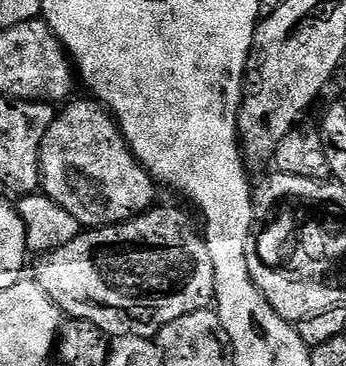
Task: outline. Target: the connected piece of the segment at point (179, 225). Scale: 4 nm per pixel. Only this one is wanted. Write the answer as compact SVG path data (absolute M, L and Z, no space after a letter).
M154 206L141 216L136 216L133 220L127 220L124 224L117 224L107 228L94 228L91 230L81 231L70 242L66 242L66 246L56 248L53 252L45 252L39 257L40 260L36 264L36 273L34 279L36 283L42 286L42 290L46 290L46 294L50 294L50 298L58 307L65 317L73 320L85 320L90 322L96 328L99 328L103 335L109 338L117 336L137 336L143 340L154 338L159 334L160 328L166 326L170 322L174 322L174 318L182 318L182 314L194 314L203 308L211 309L213 307L216 291L214 290L214 262L210 262L210 250L206 246L201 229L192 225L192 220L180 208L160 208Z

